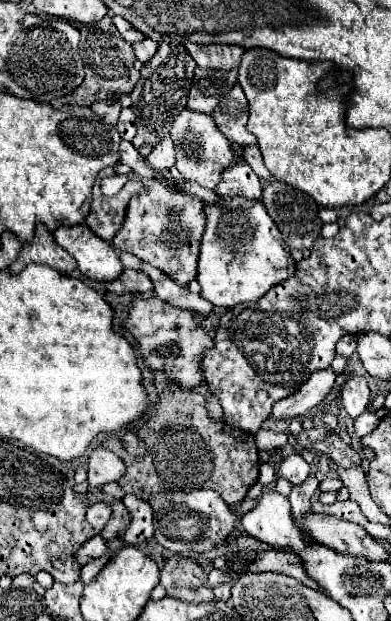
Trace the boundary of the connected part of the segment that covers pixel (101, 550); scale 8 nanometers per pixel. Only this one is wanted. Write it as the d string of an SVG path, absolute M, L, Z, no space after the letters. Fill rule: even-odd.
M96 534L94 538L90 538L90 542L84 542L84 546L76 552L76 558L78 562L88 564L90 560L96 560L106 552L108 552L108 542L100 534Z

